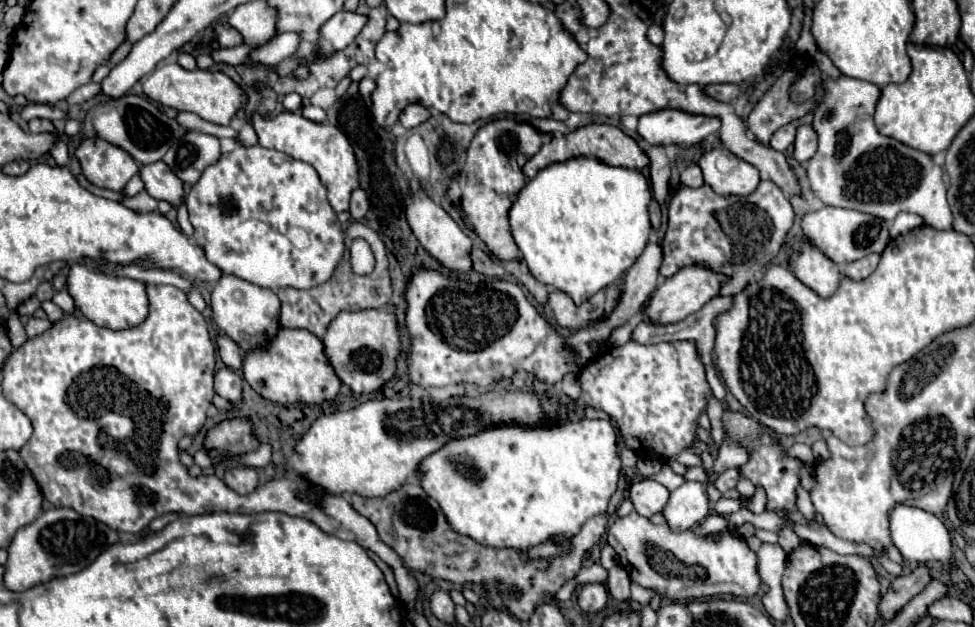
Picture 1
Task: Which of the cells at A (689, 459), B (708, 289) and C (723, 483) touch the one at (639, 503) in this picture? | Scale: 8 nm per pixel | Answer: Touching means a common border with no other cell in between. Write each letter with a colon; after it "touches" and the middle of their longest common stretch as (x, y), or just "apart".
A: apart
B: apart
C: apart

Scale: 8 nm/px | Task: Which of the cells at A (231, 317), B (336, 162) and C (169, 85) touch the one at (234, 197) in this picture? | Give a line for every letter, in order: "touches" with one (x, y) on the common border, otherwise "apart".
A: touches (249, 282)
B: touches (307, 164)
C: apart

